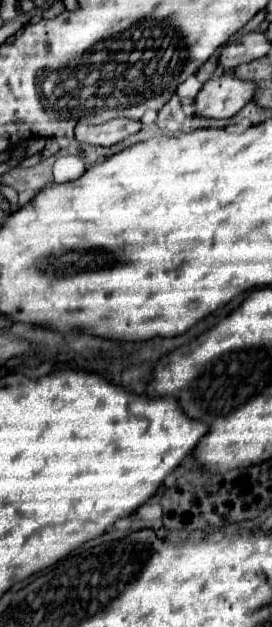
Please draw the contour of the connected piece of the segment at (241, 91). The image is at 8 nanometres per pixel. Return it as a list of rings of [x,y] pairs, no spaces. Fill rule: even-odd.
[[[222,75],[202,85],[194,99],[194,115],[204,119],[228,119],[236,115],[254,95],[254,83]]]

